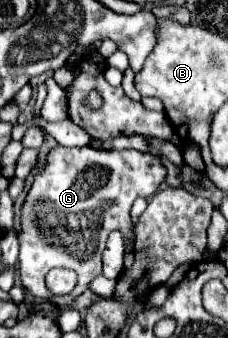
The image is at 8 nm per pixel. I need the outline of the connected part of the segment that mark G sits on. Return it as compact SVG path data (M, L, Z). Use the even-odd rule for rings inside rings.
M54 147L46 155L46 163L38 167L38 173L34 177L34 183L26 195L26 201L20 209L20 279L28 293L32 293L38 299L46 299L50 303L56 303L58 307L70 305L78 295L82 295L88 285L102 273L102 251L106 249L108 233L114 229L120 229L124 233L124 239L132 233L130 223L130 207L138 197L150 197L156 193L160 183L166 177L166 167L160 163L158 157L150 153L142 153L136 149L124 149L124 151L106 151L106 149L94 149L94 147ZM64 267L78 273L78 285L68 295L52 295L46 289L44 277L50 269Z

